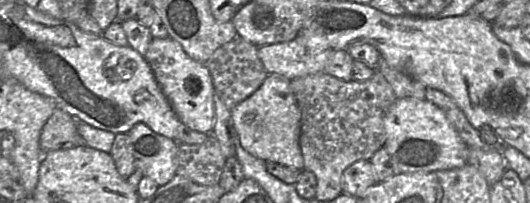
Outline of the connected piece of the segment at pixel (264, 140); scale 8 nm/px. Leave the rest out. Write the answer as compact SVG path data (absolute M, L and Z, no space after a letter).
M268 74L250 97L230 110L230 116L239 142L248 153L266 162L304 170L300 147L301 110L289 79L279 74Z

